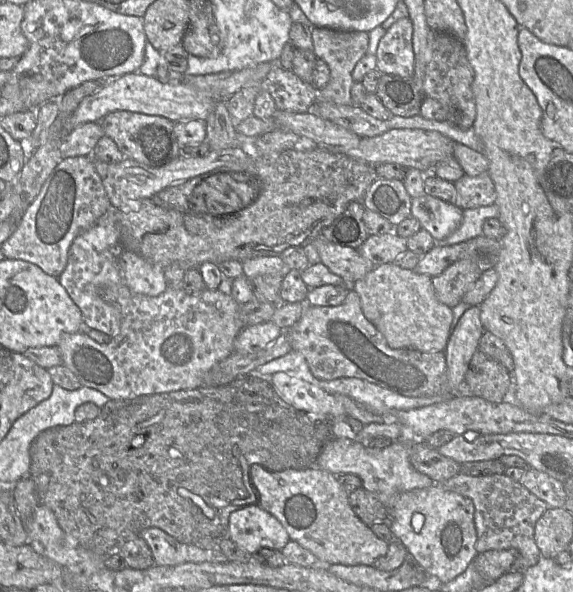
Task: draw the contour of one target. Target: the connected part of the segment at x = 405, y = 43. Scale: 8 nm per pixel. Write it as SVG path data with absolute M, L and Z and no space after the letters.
M409 17L393 23L379 41L376 69L382 74L413 78L415 69L413 24Z

